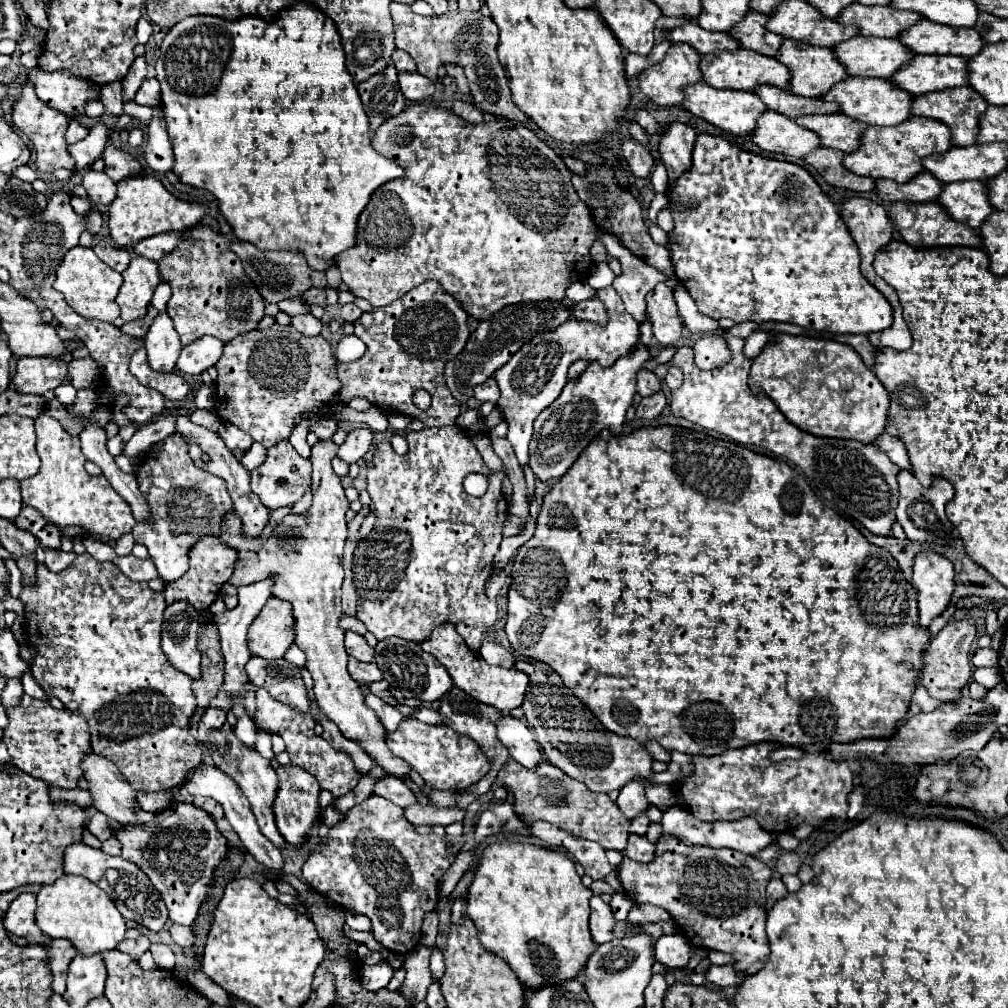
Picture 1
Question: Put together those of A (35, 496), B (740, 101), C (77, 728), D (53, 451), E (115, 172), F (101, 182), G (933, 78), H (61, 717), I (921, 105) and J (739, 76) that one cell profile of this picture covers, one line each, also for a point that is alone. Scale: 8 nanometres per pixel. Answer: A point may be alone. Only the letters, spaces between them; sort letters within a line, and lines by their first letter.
A D
B
C H
E
F
G
I
J

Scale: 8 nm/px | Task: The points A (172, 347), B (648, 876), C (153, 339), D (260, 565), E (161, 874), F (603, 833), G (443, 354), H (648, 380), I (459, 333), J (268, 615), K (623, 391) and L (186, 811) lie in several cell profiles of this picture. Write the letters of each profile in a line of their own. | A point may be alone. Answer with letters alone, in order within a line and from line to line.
A C
B
D
E L
F
G I
H
J
K

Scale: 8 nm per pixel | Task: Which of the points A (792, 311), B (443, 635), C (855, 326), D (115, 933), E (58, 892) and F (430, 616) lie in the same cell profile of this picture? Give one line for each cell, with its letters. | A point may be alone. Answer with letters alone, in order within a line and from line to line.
A C
B
D E
F

